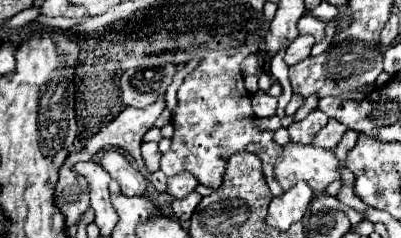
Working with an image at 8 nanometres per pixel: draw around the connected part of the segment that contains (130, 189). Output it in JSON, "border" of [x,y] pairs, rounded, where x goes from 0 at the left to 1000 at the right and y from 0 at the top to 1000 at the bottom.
{"border":[[[287,626],[252,634],[247,693],[297,769],[297,786],[312,819],[362,819],[367,811],[367,752],[297,634],[287,634]]]}

